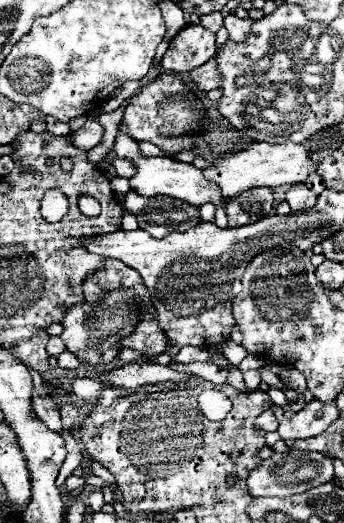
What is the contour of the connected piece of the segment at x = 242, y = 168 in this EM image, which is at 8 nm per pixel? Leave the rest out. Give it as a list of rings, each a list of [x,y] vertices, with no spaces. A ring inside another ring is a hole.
[[[257,142],[247,150],[225,154],[213,168],[205,170],[205,178],[219,184],[225,198],[233,198],[253,186],[283,186],[283,184],[301,184],[311,172],[317,170],[317,162],[311,158],[311,152],[303,144],[267,144]]]

